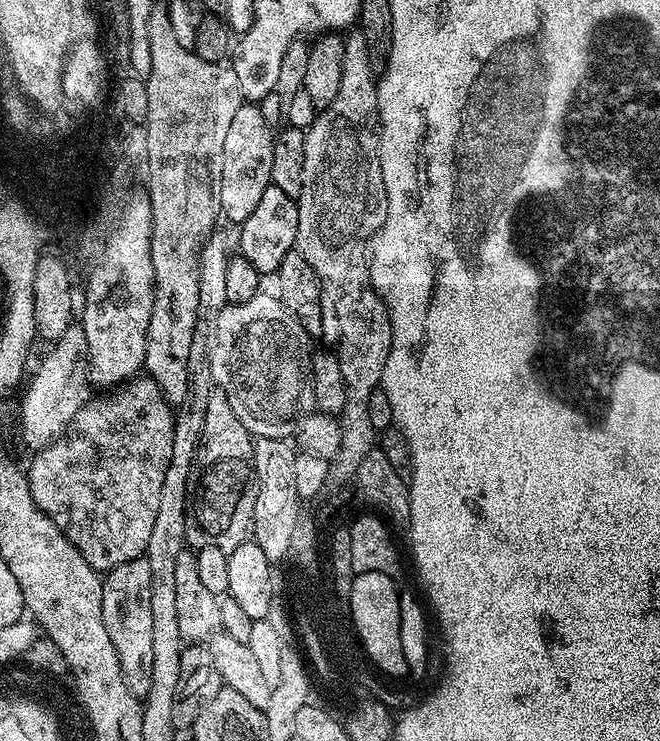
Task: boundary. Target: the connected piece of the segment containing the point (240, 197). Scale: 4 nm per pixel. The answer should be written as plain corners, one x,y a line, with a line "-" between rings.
252,102
241,103
240,109
234,113
230,122
230,131
226,134
226,146
222,154
222,182
220,183
220,211
223,219
233,220
236,226
243,225
245,220
254,214
258,202
266,190
266,186
272,183
272,163
274,162
273,125
262,118
262,110

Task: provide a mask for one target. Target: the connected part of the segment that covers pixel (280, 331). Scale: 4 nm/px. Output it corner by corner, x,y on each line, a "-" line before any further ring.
257,294
250,302
230,304
218,314
214,339
208,357
215,387
226,390
234,414
253,437
265,440
283,440
291,437
294,425
313,407
308,331
284,309
275,295

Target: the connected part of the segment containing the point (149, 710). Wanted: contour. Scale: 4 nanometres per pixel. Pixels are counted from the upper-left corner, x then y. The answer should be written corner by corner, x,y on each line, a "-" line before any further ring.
186,401
175,409
174,419
174,450
170,458
170,466
166,470
166,478
162,481
162,498
158,498
158,518
154,520
153,533
147,543
145,556
150,564
151,578
151,614
154,617
154,637
152,655
151,686
146,690
143,705
143,720
150,718
168,718
172,722
176,718
176,691
180,683
180,649
182,637
177,626
176,611
174,610
175,593
175,563
178,555
185,551
187,540
185,538
186,501
190,495
188,476
192,473
192,459
196,456
196,448
200,445
202,430
206,422
206,406
202,412
194,410
181,410
186,408

